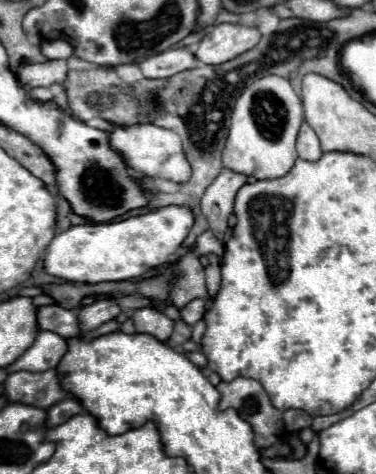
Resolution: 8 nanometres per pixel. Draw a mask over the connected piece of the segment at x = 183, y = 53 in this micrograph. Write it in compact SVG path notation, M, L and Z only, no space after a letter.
M171 48L167 52L161 52L161 54L155 54L147 60L143 60L139 64L139 68L143 70L143 74L147 78L169 78L177 72L197 68L197 66L201 66L201 62L189 48Z

